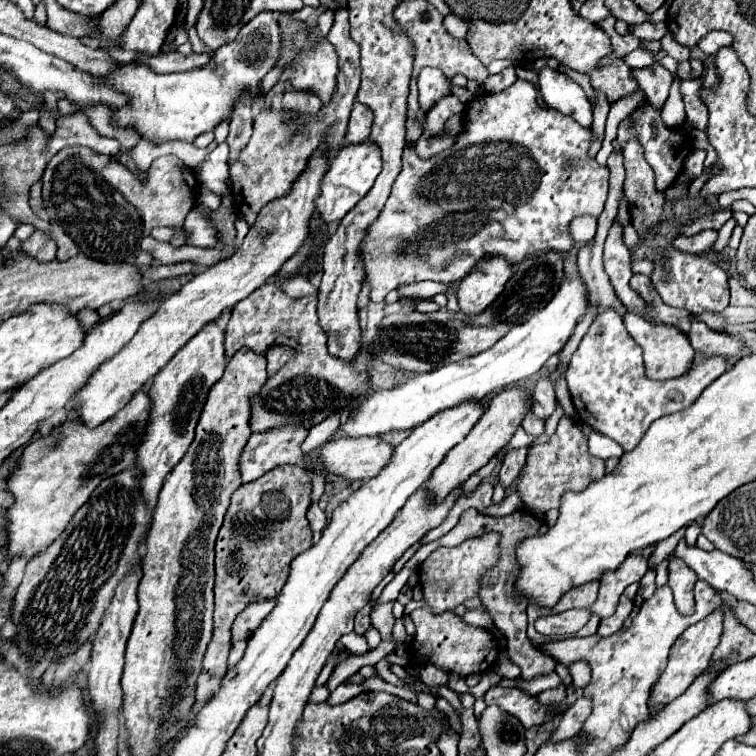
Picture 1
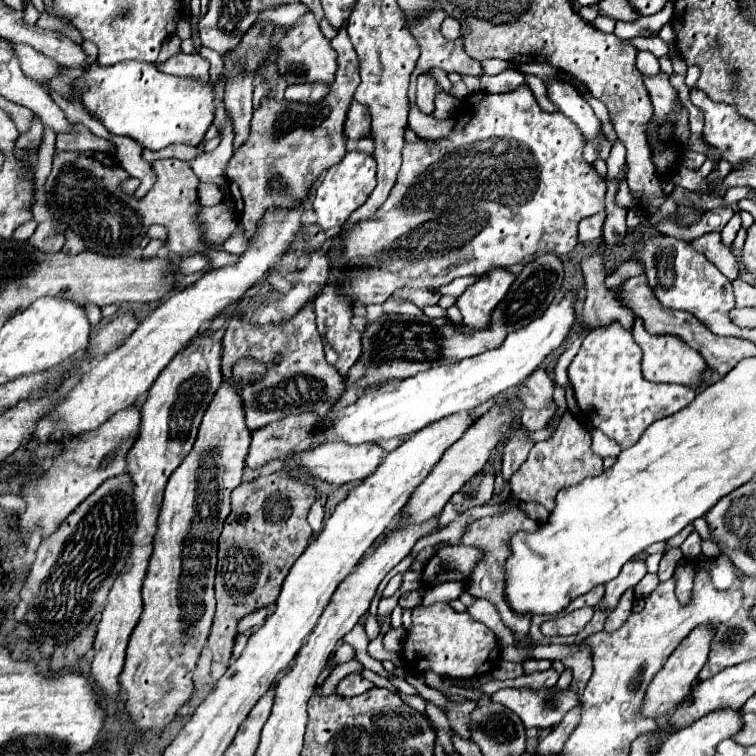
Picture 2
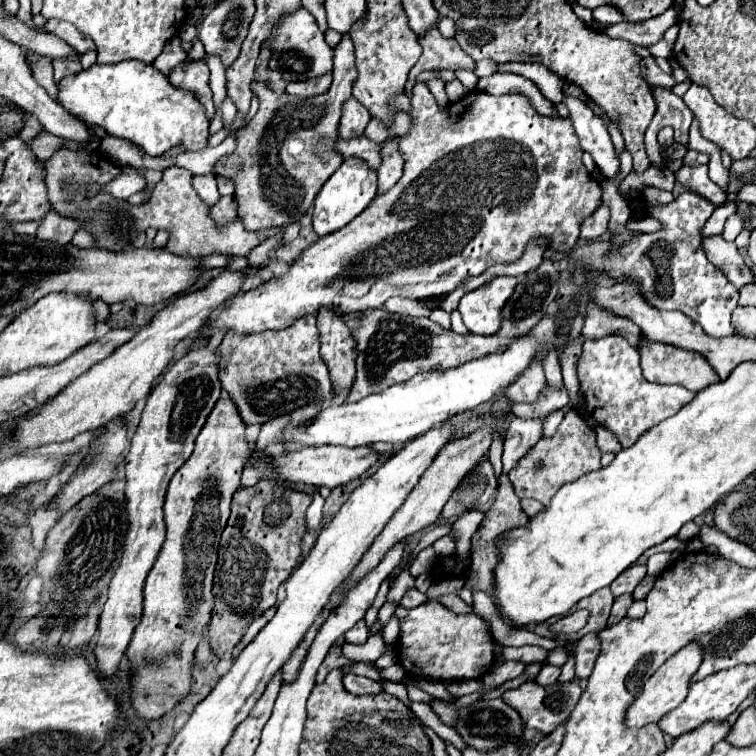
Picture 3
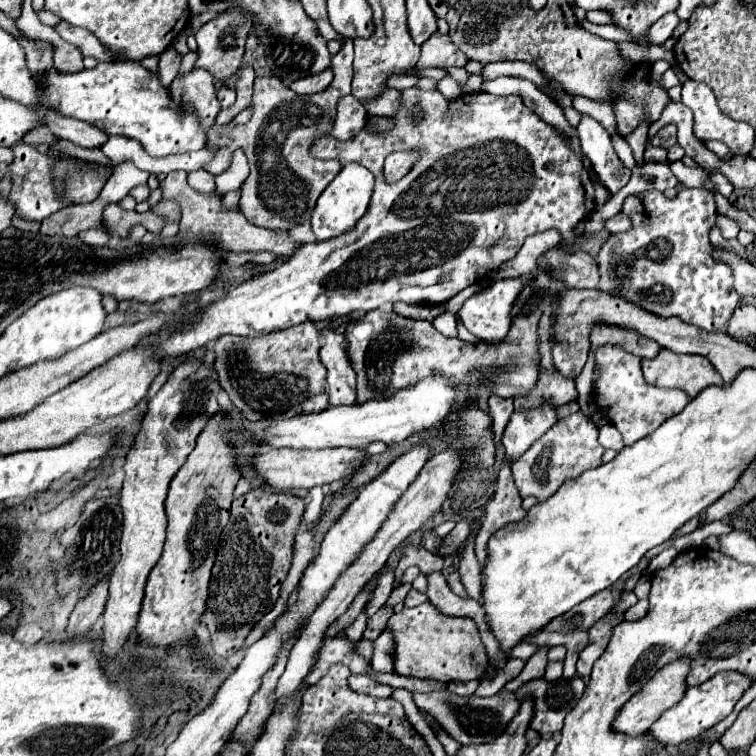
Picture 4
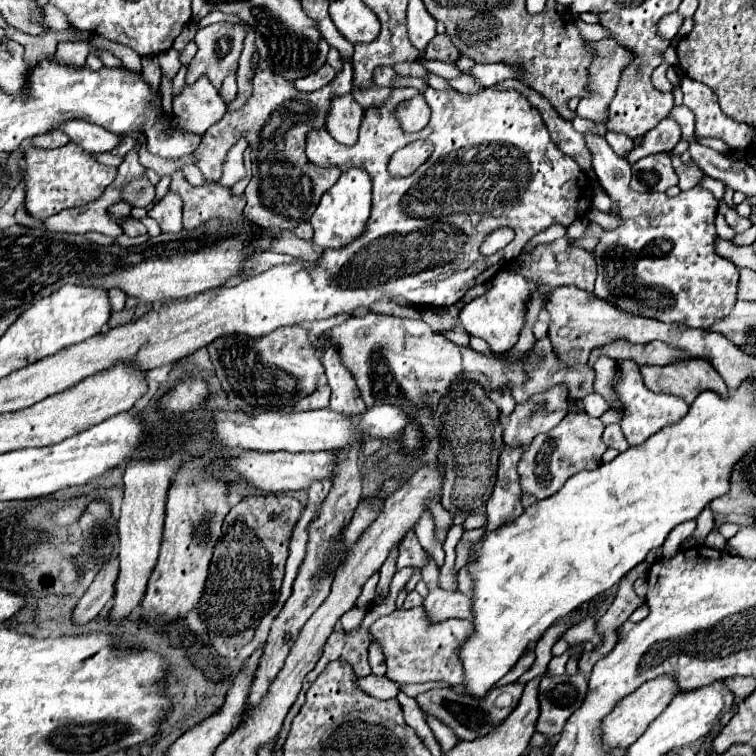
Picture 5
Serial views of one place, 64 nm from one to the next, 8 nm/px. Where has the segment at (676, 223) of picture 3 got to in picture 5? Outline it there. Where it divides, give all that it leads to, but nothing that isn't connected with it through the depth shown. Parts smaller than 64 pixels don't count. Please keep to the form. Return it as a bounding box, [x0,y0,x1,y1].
[586,134,738,328]

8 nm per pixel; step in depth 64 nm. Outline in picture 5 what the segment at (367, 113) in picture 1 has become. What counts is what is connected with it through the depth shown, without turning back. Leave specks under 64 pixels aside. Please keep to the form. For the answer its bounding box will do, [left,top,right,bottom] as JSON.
[326,94,364,146]

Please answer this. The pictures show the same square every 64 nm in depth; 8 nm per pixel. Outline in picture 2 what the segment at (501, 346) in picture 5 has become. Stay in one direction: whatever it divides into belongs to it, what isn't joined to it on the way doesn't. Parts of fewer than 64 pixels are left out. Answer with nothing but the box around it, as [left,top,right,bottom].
[456,268,516,330]

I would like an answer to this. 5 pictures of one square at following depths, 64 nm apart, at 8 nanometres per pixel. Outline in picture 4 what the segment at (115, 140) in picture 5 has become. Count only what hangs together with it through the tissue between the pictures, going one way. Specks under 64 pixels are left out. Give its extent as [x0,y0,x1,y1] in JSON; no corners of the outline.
[42,110,108,148]

